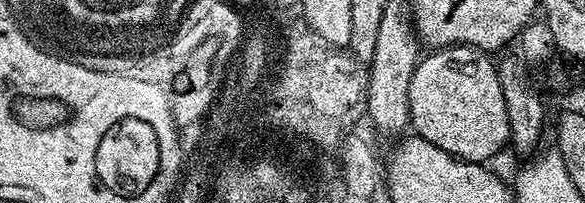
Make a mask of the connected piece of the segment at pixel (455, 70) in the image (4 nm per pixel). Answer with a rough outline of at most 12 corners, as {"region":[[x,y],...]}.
{"region":[[448,45],[418,60],[409,123],[460,161],[510,144],[494,58]]}

